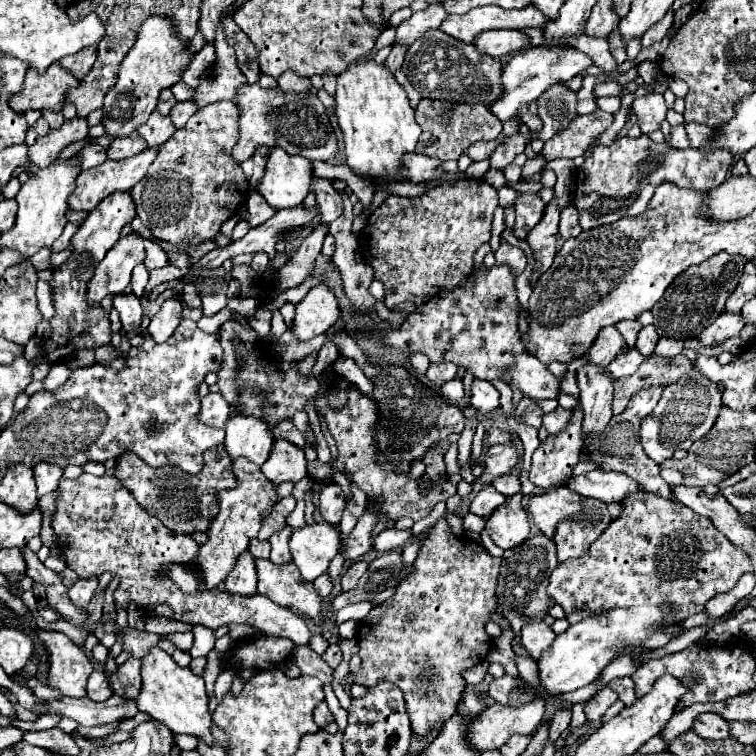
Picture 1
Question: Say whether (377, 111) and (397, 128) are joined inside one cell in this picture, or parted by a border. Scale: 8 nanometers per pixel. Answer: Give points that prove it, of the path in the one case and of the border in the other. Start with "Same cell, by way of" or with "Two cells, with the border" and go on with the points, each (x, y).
Same cell, by way of (387, 119)

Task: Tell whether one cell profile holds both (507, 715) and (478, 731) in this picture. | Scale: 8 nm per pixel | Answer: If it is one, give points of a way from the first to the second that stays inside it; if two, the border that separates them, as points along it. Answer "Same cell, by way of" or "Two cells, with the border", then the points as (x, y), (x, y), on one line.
Same cell, by way of (492, 727)

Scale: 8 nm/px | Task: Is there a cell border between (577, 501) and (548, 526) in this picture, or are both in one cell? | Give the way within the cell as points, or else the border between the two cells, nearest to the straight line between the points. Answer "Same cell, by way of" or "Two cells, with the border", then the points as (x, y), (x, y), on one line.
Same cell, by way of (548, 525)

